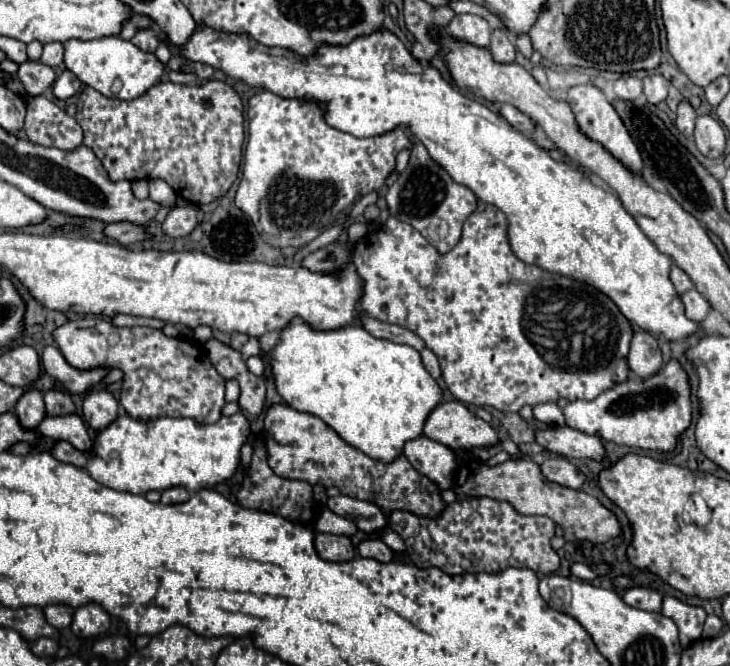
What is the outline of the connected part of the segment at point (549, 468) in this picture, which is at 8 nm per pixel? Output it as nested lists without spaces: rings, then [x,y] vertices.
[[[563,456],[545,460],[541,464],[541,472],[549,482],[555,482],[555,484],[561,484],[561,486],[567,486],[573,490],[579,490],[585,482],[585,474]]]

